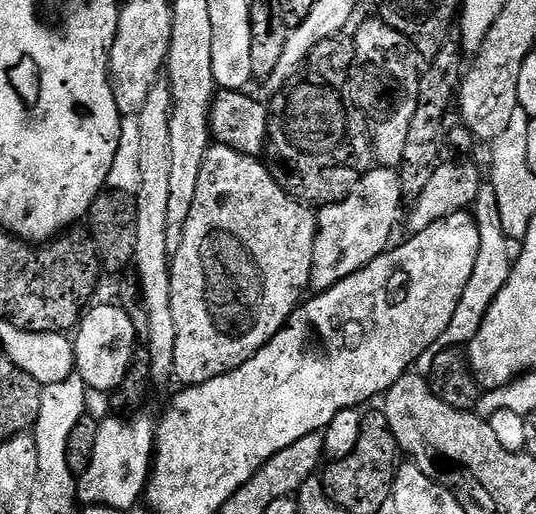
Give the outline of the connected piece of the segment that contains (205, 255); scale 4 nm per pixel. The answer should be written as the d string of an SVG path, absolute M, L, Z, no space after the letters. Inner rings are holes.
M210 144L206 151L203 165L199 172L199 183L196 184L195 201L187 218L186 229L183 231L183 243L179 251L172 254L169 278L171 279L171 315L175 315L175 363L173 377L181 380L182 386L202 385L219 375L239 368L247 359L251 359L259 350L289 322L289 317L302 304L306 296L305 289L310 288L311 269L315 255L315 239L317 238L317 216L306 202L291 196L271 172L268 164L256 157L248 157L245 153L235 151L226 145Z

